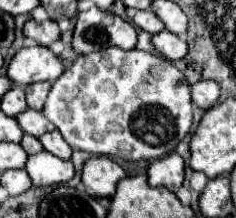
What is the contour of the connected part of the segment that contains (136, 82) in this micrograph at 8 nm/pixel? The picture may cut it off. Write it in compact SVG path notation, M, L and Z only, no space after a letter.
M118 46L78 56L52 84L42 112L74 150L122 160L154 160L172 154L192 128L186 76L162 56L136 48L126 52Z

